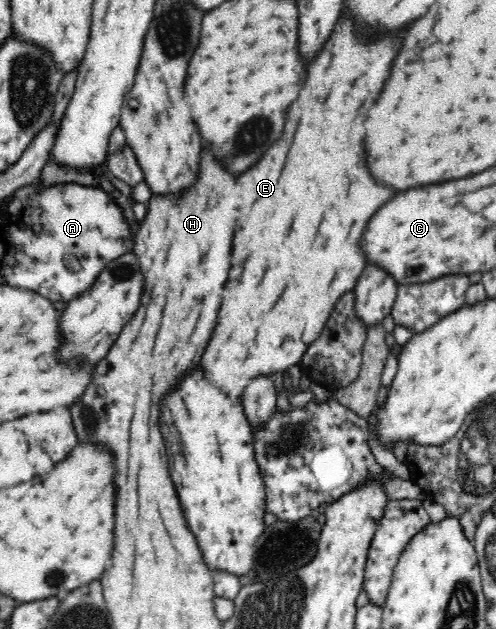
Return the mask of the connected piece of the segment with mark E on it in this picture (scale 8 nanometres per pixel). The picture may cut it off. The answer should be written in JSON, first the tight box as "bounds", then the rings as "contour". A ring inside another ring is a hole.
{"bounds":[201,17,406,403],"contour":[[[342,17],[310,65],[306,83],[288,109],[282,137],[252,169],[236,179],[238,227],[232,239],[232,253],[228,255],[228,283],[220,299],[216,329],[201,359],[207,380],[214,387],[221,387],[234,403],[242,402],[246,387],[254,379],[284,374],[288,367],[301,363],[308,345],[322,333],[336,301],[353,289],[367,265],[358,245],[360,237],[370,217],[394,197],[394,191],[368,175],[362,149],[364,121],[390,75],[404,35],[406,31],[400,31],[378,41],[362,41],[356,25]]]}

